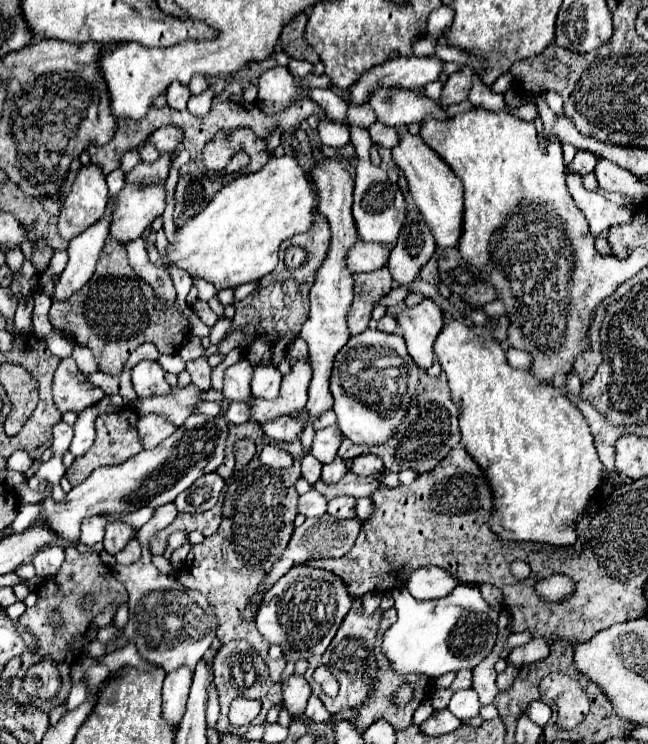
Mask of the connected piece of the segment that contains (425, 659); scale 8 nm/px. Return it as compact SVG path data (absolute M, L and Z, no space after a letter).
M460 584L450 596L438 600L416 600L406 588L392 590L396 600L396 622L384 632L382 654L398 676L426 674L438 678L462 668L476 668L494 648L500 612L490 608L478 586Z

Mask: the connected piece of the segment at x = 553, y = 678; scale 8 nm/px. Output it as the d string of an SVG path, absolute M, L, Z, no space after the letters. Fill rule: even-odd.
M548 674L540 682L540 696L550 696L558 708L556 726L558 728L576 728L588 714L588 698L582 686L566 674Z

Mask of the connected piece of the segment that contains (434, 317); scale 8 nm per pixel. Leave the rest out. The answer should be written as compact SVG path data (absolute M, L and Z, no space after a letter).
M426 298L422 304L414 308L404 308L398 316L398 324L402 328L402 338L406 340L408 354L422 370L428 370L434 364L434 340L444 328L444 314L438 304Z

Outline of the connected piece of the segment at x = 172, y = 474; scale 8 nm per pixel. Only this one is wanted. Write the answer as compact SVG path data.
M192 414L184 424L154 450L142 450L124 464L96 468L82 484L74 486L60 504L54 504L52 498L42 502L42 510L30 526L42 524L50 528L58 538L68 542L80 540L80 524L86 516L104 516L104 514L126 514L136 512L144 506L160 508L190 488L200 476L214 472L224 458L228 422L224 416L208 418L204 414Z

